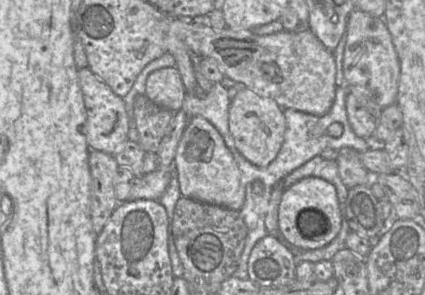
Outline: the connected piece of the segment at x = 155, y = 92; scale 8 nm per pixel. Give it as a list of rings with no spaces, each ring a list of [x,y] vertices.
[[[176,67],[161,68],[149,74],[144,93],[155,104],[177,112],[182,109],[186,90]]]

